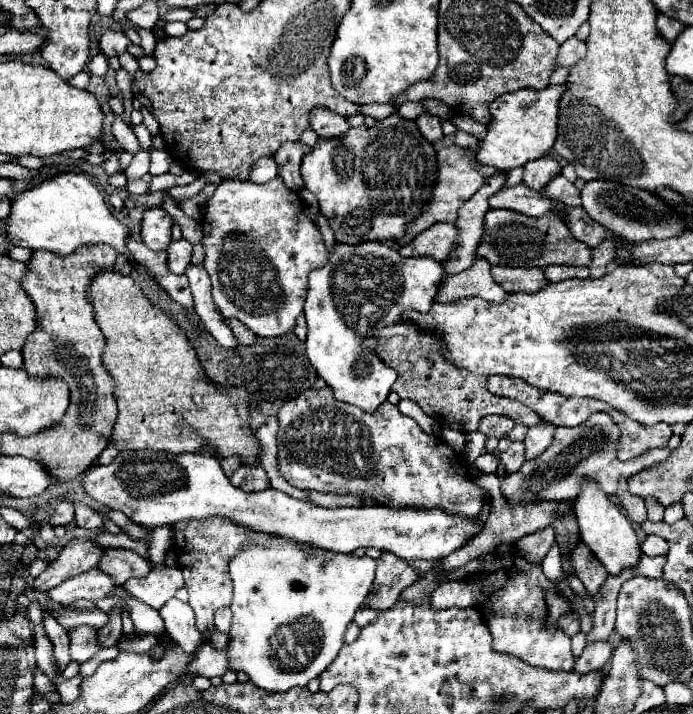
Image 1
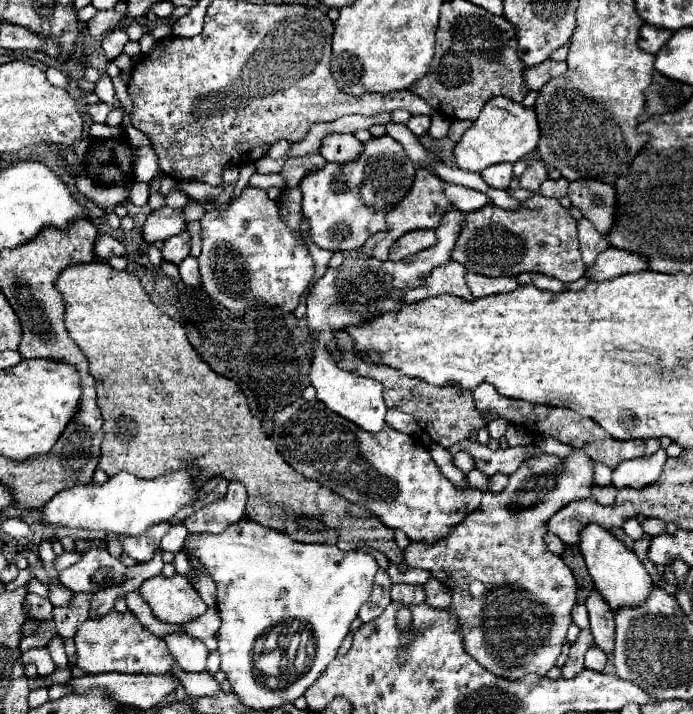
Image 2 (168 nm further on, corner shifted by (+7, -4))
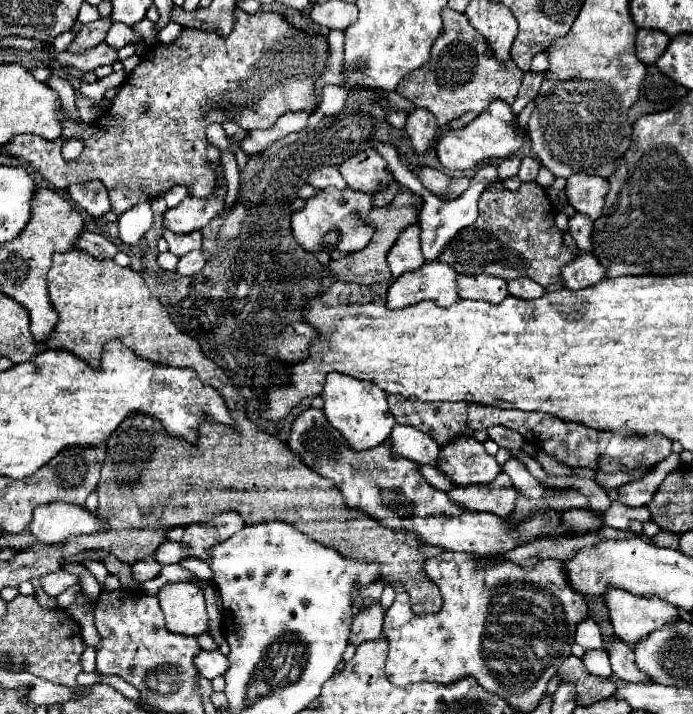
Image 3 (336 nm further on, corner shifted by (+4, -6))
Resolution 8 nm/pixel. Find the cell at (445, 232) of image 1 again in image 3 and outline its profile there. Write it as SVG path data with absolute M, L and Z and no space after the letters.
M408 226L404 234L396 240L396 246L388 252L388 266L392 270L392 276L398 278L404 272L418 270L424 264L424 256L420 250L420 228L418 226Z

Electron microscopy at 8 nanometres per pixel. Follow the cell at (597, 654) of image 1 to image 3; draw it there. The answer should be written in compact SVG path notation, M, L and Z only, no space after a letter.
M586 650L584 654L584 664L588 668L590 674L594 676L602 676L602 678L610 678L612 670L610 670L610 662L608 662L608 654L606 650Z

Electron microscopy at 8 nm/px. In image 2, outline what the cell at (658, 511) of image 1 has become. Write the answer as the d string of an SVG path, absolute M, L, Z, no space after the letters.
M647 518L645 522L643 522L643 530L645 530L645 534L649 534L649 536L659 536L659 534L663 534L665 532L665 522L663 520L657 520L657 518Z

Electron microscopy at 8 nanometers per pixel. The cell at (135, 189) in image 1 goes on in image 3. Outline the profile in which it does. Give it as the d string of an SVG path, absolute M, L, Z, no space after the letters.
M84 182L84 184L74 184L68 188L72 200L84 208L90 216L100 218L110 210L110 200L108 200L108 190L102 182Z

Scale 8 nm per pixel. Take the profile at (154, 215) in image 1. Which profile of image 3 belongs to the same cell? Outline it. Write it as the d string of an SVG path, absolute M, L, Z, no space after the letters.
M222 180L222 190L218 196L210 196L208 200L186 198L180 206L170 208L162 216L162 226L174 234L190 234L194 230L202 230L214 216L218 216L224 208L226 180Z

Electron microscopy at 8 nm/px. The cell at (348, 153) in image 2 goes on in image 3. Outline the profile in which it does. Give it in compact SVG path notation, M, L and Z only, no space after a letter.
M372 148L346 158L338 166L338 170L350 188L362 192L374 192L376 188L386 186L392 180L386 160Z

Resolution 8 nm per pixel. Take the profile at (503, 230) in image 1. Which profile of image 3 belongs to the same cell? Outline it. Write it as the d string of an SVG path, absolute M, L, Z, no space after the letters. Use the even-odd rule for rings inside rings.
M500 182L486 188L480 196L478 220L456 234L440 262L450 264L458 274L490 274L506 282L524 274L542 286L560 282L562 266L570 264L578 254L564 244L562 232L554 224L556 210L550 204L546 190L538 182L524 182L516 192L506 190ZM486 258L498 260L486 264Z

